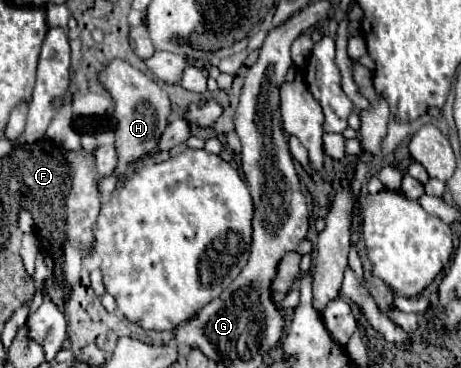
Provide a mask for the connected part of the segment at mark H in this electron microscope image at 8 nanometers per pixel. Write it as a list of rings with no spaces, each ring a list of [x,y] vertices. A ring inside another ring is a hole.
[[[113,59],[99,75],[99,81],[111,91],[115,99],[115,117],[117,117],[117,129],[115,129],[115,151],[117,151],[117,167],[115,173],[123,175],[127,167],[139,159],[149,157],[157,145],[159,139],[169,123],[171,115],[171,101],[167,93],[145,73],[131,67],[127,61]]]

